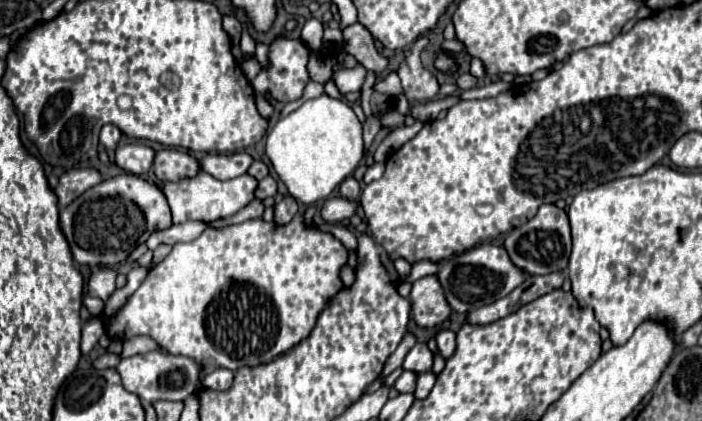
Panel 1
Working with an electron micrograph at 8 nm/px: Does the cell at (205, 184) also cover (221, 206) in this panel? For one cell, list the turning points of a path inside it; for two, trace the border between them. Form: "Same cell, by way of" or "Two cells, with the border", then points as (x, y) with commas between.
Same cell, by way of (219, 202)

